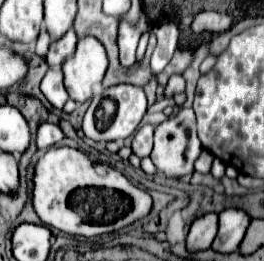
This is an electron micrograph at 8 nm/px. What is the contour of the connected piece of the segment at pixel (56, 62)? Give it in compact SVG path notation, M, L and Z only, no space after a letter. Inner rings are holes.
M67 31L65 39L59 39L57 43L51 43L49 53L47 53L47 63L51 67L63 65L63 61L75 53L75 45L77 45L75 31Z

